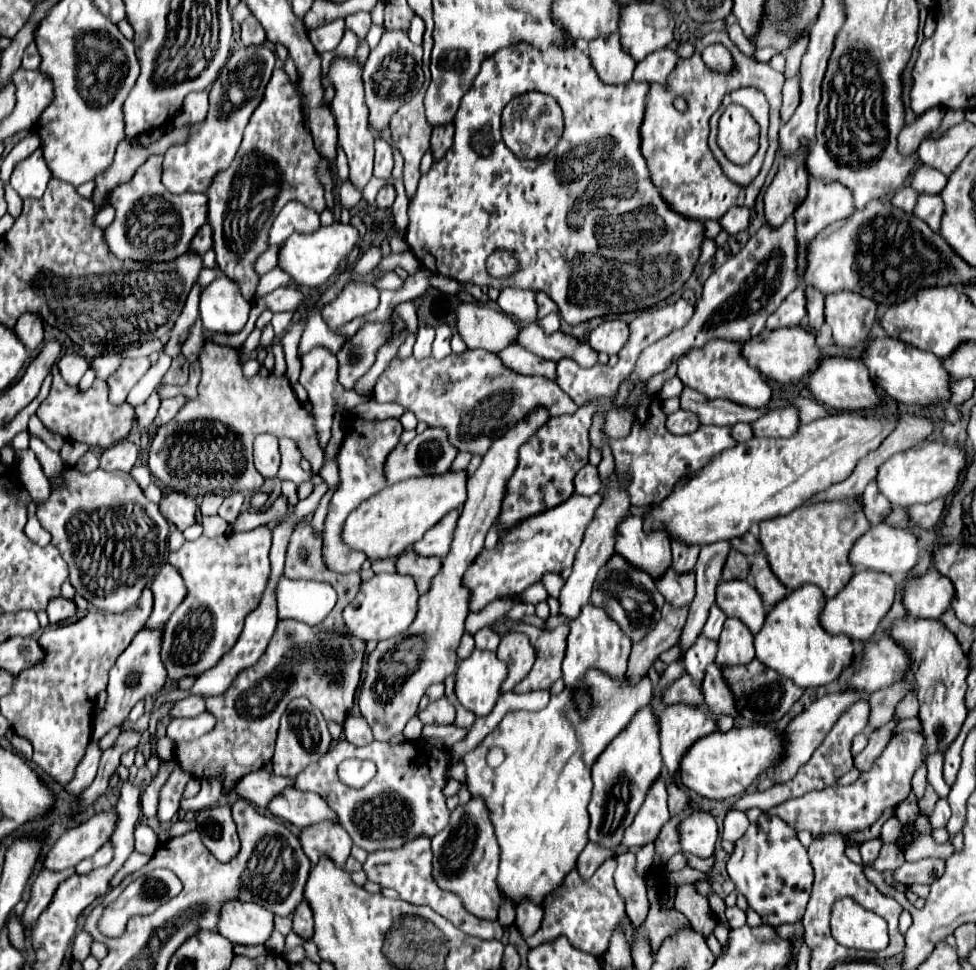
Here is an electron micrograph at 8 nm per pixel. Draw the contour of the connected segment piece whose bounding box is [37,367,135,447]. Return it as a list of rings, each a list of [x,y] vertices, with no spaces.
[[[53,367],[51,373],[53,373],[51,391],[49,391],[47,399],[41,403],[41,407],[37,409],[39,419],[43,421],[43,425],[49,431],[59,433],[65,439],[89,443],[91,447],[97,447],[97,445],[109,447],[109,445],[113,445],[113,443],[117,443],[129,435],[131,425],[135,421],[135,411],[127,403],[111,405],[107,399],[109,387],[105,387],[105,381],[97,379],[85,395],[79,395],[77,387],[69,387],[67,383],[63,383],[61,375],[57,373],[57,367]]]

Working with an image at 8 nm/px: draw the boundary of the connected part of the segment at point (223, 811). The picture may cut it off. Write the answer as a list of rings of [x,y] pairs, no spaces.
[[[215,805],[197,813],[197,831],[205,847],[221,861],[231,859],[239,851],[239,837],[231,819],[231,807]]]

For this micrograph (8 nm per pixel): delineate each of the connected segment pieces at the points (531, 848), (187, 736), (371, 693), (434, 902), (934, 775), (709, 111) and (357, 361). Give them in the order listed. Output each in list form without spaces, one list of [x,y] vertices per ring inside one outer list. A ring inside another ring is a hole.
[[[589,669],[585,673],[585,691],[589,695],[589,715],[585,719],[581,719],[581,713],[579,713],[579,707],[575,705],[575,699],[573,699],[573,691],[567,687],[559,693],[559,695],[553,695],[549,705],[537,713],[531,713],[531,711],[511,711],[503,717],[503,721],[497,725],[497,729],[493,733],[489,733],[473,751],[465,753],[463,755],[463,763],[465,763],[465,769],[467,769],[467,783],[469,783],[469,791],[473,797],[483,797],[489,811],[491,811],[491,819],[493,819],[493,825],[495,825],[495,833],[497,833],[497,839],[499,839],[499,847],[501,847],[501,863],[499,863],[499,875],[497,875],[497,885],[499,889],[511,897],[515,903],[519,903],[525,895],[529,895],[533,899],[533,903],[541,903],[541,899],[551,891],[551,889],[557,889],[559,883],[565,879],[565,875],[575,867],[577,863],[577,857],[579,853],[585,849],[589,837],[587,837],[587,829],[589,829],[589,813],[587,813],[587,803],[591,799],[591,789],[593,789],[593,783],[591,783],[591,767],[593,763],[597,761],[597,757],[605,751],[605,747],[627,727],[629,719],[645,705],[649,705],[649,701],[653,699],[653,683],[649,677],[643,677],[641,681],[637,683],[631,683],[629,675],[625,675],[623,679],[613,679],[611,675],[607,675],[605,671],[599,671],[599,669]],[[491,749],[501,749],[503,753],[503,761],[499,765],[491,765],[487,761],[487,755]]]
[[[203,711],[197,717],[191,719],[173,719],[167,727],[167,737],[173,741],[193,741],[205,733],[209,733],[215,727],[213,715]]]
[[[539,405],[529,411],[523,419],[511,425],[481,461],[481,467],[467,481],[467,501],[457,521],[451,551],[443,559],[441,571],[431,581],[431,589],[419,597],[419,611],[409,629],[397,637],[377,643],[375,651],[367,655],[367,673],[359,691],[359,709],[373,729],[373,737],[387,741],[397,733],[403,733],[407,721],[417,715],[417,707],[427,687],[443,681],[455,671],[457,655],[455,649],[463,635],[463,623],[469,613],[467,599],[469,593],[461,587],[461,577],[465,575],[469,563],[481,553],[485,535],[493,525],[495,517],[501,513],[501,501],[507,491],[507,481],[519,463],[519,449],[525,445],[537,429],[549,421],[549,411]]]
[[[419,835],[411,841],[407,841],[403,847],[399,849],[387,849],[387,851],[373,851],[367,855],[367,861],[363,863],[363,871],[367,873],[369,881],[375,881],[383,887],[391,887],[395,889],[403,901],[411,903],[411,905],[427,905],[433,911],[437,911],[439,915],[443,915],[445,919],[453,921],[455,927],[459,927],[461,931],[465,931],[467,935],[473,937],[483,937],[483,939],[501,939],[503,935],[503,927],[499,925],[499,921],[487,921],[487,919],[479,919],[475,915],[469,915],[469,911],[465,911],[459,895],[441,889],[435,879],[433,879],[433,851],[431,851],[431,839],[427,835]]]
[[[933,753],[927,757],[927,783],[939,797],[949,795],[949,785],[943,781],[943,753]]]
[[[711,31],[707,33],[705,37],[699,37],[695,41],[695,53],[689,57],[689,59],[679,59],[677,61],[677,67],[675,71],[669,75],[669,79],[665,83],[651,83],[649,85],[649,93],[647,93],[647,105],[645,105],[645,117],[643,117],[643,123],[641,123],[641,153],[647,161],[647,169],[651,173],[651,181],[653,185],[659,189],[663,201],[681,217],[687,217],[687,219],[695,219],[695,221],[707,221],[707,219],[715,219],[719,221],[731,207],[747,207],[751,209],[761,187],[763,187],[763,181],[773,165],[773,159],[775,159],[775,151],[777,151],[777,131],[781,127],[781,119],[779,119],[779,109],[781,109],[781,87],[785,83],[785,77],[783,73],[771,69],[767,63],[759,63],[751,57],[745,57],[737,47],[735,43],[729,39],[729,35],[725,31]],[[711,43],[721,43],[725,45],[731,53],[733,53],[733,59],[735,59],[735,71],[733,73],[717,73],[717,71],[711,71],[707,69],[707,65],[703,63],[701,59],[701,51],[711,45]],[[739,87],[759,87],[767,99],[769,99],[769,105],[771,105],[771,111],[769,111],[769,149],[767,149],[767,155],[765,155],[765,161],[763,161],[763,167],[761,167],[761,185],[759,185],[759,177],[757,177],[757,185],[737,185],[733,183],[731,179],[725,177],[719,161],[715,159],[715,155],[711,153],[711,149],[707,147],[707,137],[709,137],[709,119],[711,115],[719,109],[723,97]],[[677,97],[685,97],[687,101],[687,107],[685,111],[677,111],[673,107],[673,101]]]
[[[367,321],[359,327],[359,331],[349,337],[341,351],[337,353],[339,361],[339,383],[345,389],[353,389],[355,381],[363,377],[371,365],[375,363],[377,351],[389,339],[393,331],[393,321]]]

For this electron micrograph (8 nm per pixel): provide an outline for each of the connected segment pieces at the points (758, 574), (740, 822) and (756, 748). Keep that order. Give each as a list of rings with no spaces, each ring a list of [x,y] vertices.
[[[763,551],[755,553],[755,559],[751,563],[751,575],[753,575],[753,579],[755,579],[753,583],[755,583],[757,591],[763,595],[763,601],[767,607],[777,605],[787,595],[785,585],[773,575],[767,555]]]
[[[731,809],[727,815],[725,815],[725,821],[723,821],[723,839],[727,841],[737,841],[741,833],[745,833],[745,827],[749,827],[749,819],[743,811],[735,811]]]
[[[765,725],[733,727],[727,733],[713,731],[697,739],[697,743],[693,743],[693,747],[689,747],[689,751],[685,751],[685,755],[681,757],[681,785],[707,799],[727,799],[733,795],[743,795],[745,789],[763,771],[773,767],[777,757],[781,757],[781,751],[785,751],[783,735]]]

